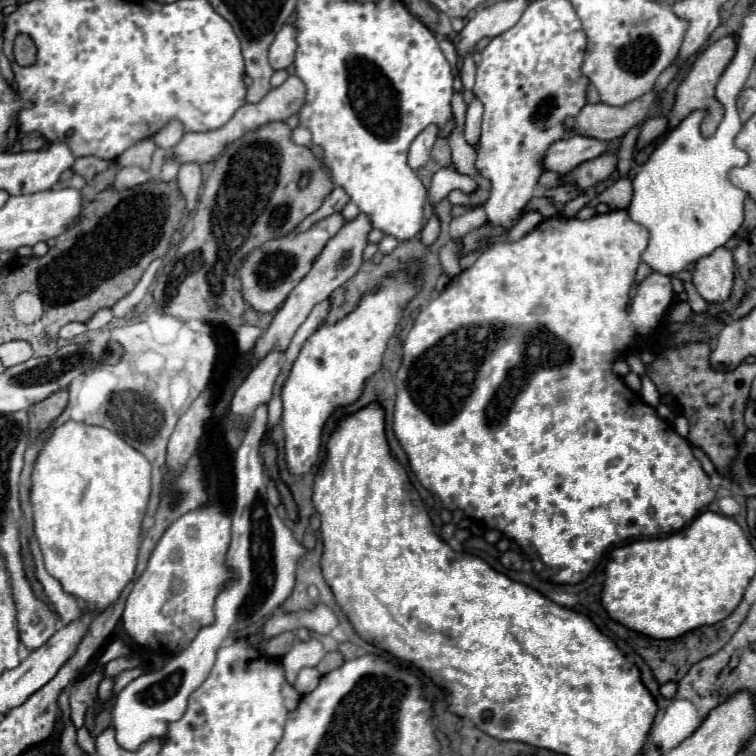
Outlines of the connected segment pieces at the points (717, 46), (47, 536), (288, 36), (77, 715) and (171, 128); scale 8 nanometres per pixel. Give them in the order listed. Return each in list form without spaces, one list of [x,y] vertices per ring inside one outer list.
[[[724,37],[724,39],[716,41],[716,43],[712,43],[712,45],[694,61],[692,69],[688,71],[686,79],[680,83],[680,87],[678,87],[678,91],[676,91],[676,103],[674,103],[674,109],[672,109],[670,123],[668,123],[670,129],[674,129],[674,127],[676,127],[684,117],[688,117],[692,111],[706,107],[706,109],[708,109],[708,115],[706,115],[706,119],[704,119],[704,123],[702,123],[702,135],[708,137],[708,135],[712,135],[712,133],[716,131],[716,127],[718,127],[718,123],[720,123],[720,119],[722,119],[722,107],[720,107],[720,103],[716,103],[716,99],[712,99],[712,95],[714,95],[716,79],[720,77],[720,71],[724,71],[724,63],[728,63],[728,59],[732,59],[734,47],[736,47],[736,39],[734,39],[734,37]]]
[[[68,421],[68,423],[64,423],[64,425],[60,425],[60,427],[54,429],[52,437],[46,441],[44,449],[40,451],[40,455],[36,459],[34,473],[32,473],[30,501],[32,501],[32,511],[34,511],[34,533],[36,533],[36,539],[40,543],[42,555],[44,555],[46,571],[60,581],[62,589],[68,595],[74,595],[78,601],[82,601],[92,615],[98,615],[104,609],[108,609],[112,603],[116,603],[118,597],[120,597],[120,593],[124,591],[124,587],[134,579],[136,557],[138,557],[140,535],[142,535],[140,521],[142,521],[142,517],[146,513],[148,499],[150,499],[150,463],[148,463],[148,459],[144,459],[144,455],[140,455],[136,449],[128,447],[128,443],[124,443],[116,433],[112,433],[112,431],[104,429],[104,427],[90,427],[90,425],[84,425],[84,423]]]
[[[286,23],[280,33],[276,35],[272,47],[270,47],[270,65],[272,69],[286,69],[294,63],[296,55],[296,35],[298,27],[294,23]]]
[[[98,669],[96,673],[80,679],[78,683],[74,683],[68,689],[68,697],[70,697],[70,721],[72,721],[72,725],[76,729],[80,729],[84,725],[84,713],[94,703],[100,681],[102,681],[102,669]]]
[[[172,119],[166,127],[162,127],[152,139],[158,147],[162,149],[172,149],[180,143],[180,139],[184,137],[184,125],[178,119]]]

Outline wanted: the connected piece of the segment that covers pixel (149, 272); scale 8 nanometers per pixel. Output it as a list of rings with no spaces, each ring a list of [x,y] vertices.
[[[156,259],[156,261],[150,263],[150,267],[144,271],[144,275],[142,275],[142,279],[138,281],[138,285],[134,287],[134,291],[128,293],[124,299],[120,299],[120,301],[112,307],[112,315],[114,315],[114,317],[128,317],[128,315],[132,313],[132,309],[144,299],[144,295],[146,295],[148,287],[152,285],[152,281],[154,281],[154,277],[156,277],[160,265],[162,265],[162,259]]]

